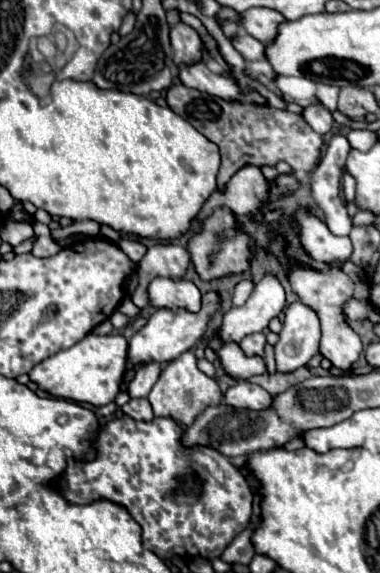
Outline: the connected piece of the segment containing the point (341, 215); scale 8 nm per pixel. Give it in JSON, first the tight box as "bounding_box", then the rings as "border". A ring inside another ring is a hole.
{"bounding_box":[311,134,351,234],"border":[[[335,134],[327,146],[321,164],[311,176],[311,196],[315,204],[325,212],[327,228],[333,234],[349,234],[351,218],[347,216],[345,202],[341,200],[341,174],[345,170],[345,160],[351,146],[345,136]]]}

